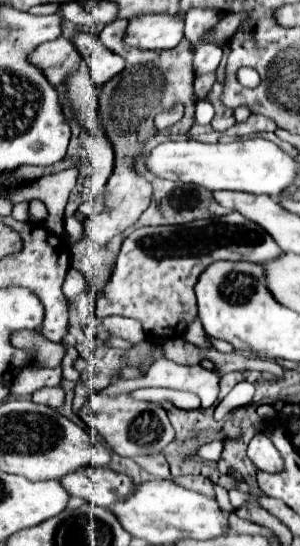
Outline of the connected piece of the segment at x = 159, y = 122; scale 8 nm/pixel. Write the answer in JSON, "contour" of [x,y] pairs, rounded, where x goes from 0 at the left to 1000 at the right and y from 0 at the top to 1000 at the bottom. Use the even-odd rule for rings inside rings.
{"contour":[[[590,189],[590,192],[577,192],[570,200],[557,200],[557,203],[543,203],[543,207],[530,207],[530,211],[517,214],[517,236],[543,240],[543,236],[583,229],[603,214],[610,214],[610,192]]]}

